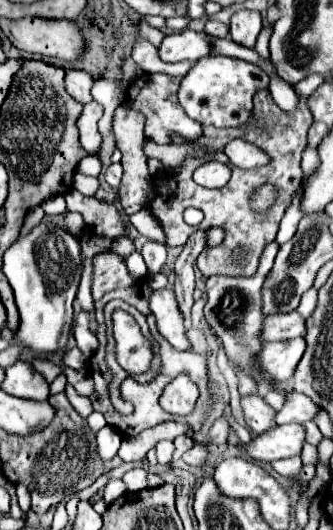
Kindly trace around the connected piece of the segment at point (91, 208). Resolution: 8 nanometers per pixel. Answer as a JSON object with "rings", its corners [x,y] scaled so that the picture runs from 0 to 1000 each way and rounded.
{"rings":[[[216,357],[192,368],[198,387],[210,398],[234,398],[252,409],[252,421],[306,447],[348,451],[360,443],[378,443],[372,421],[354,413],[354,394],[336,387],[306,387],[306,379],[282,372],[258,372],[240,360]]]}

